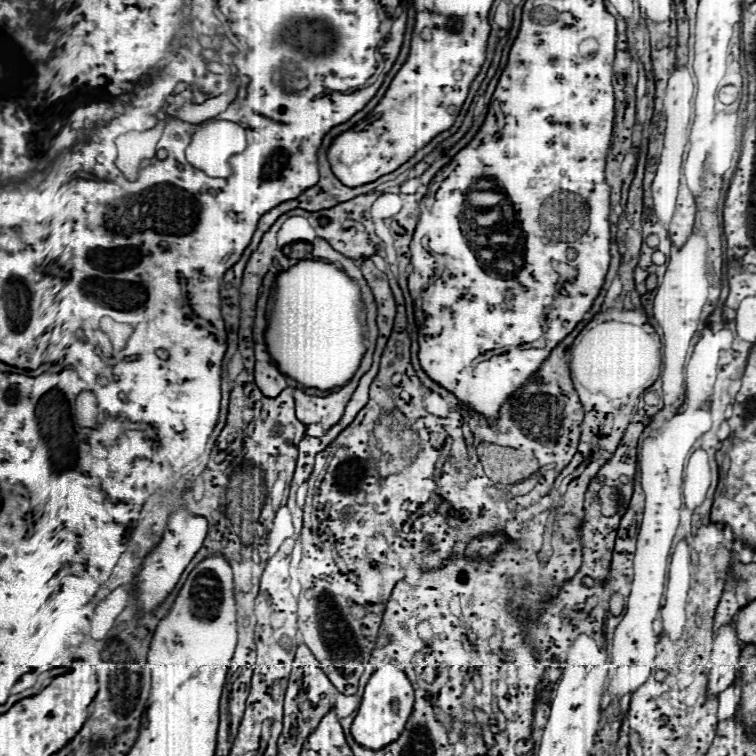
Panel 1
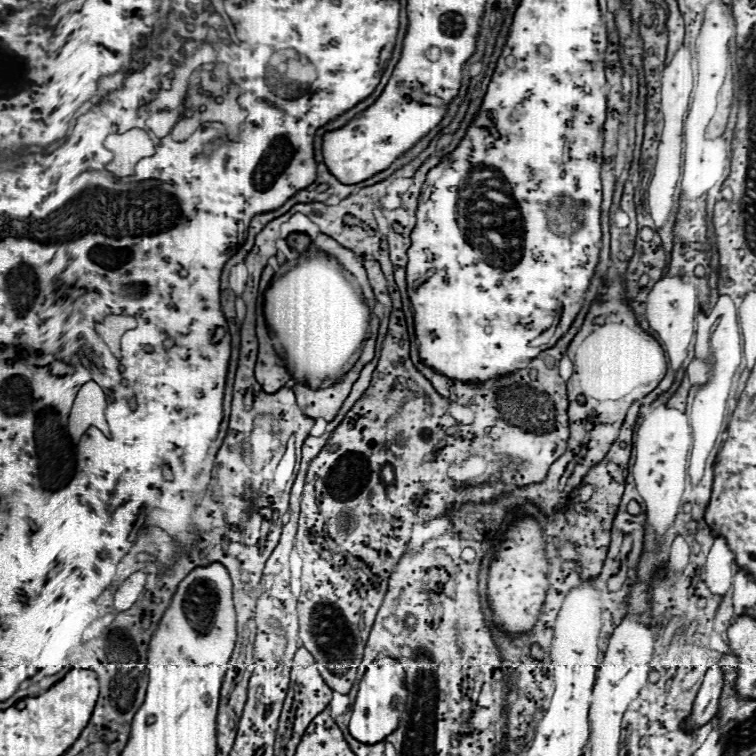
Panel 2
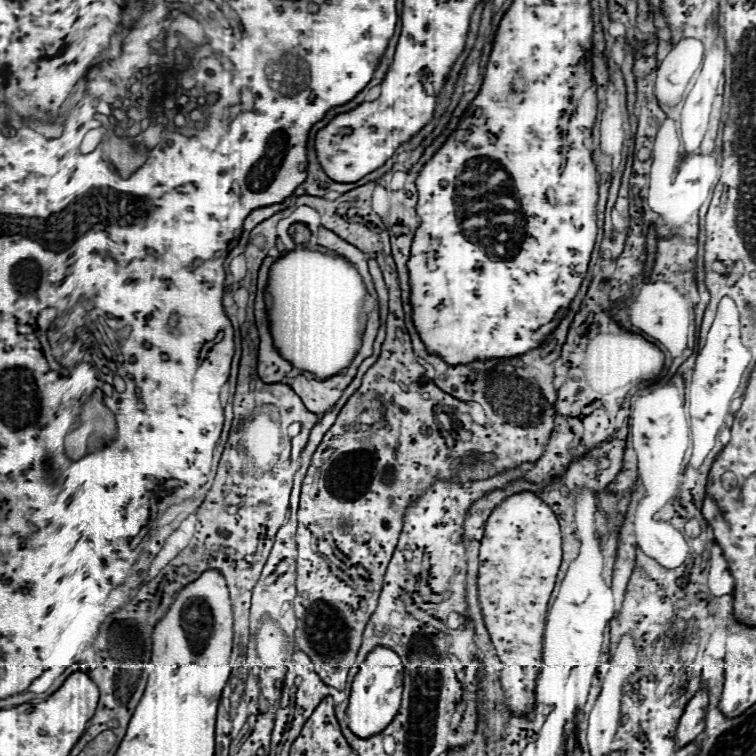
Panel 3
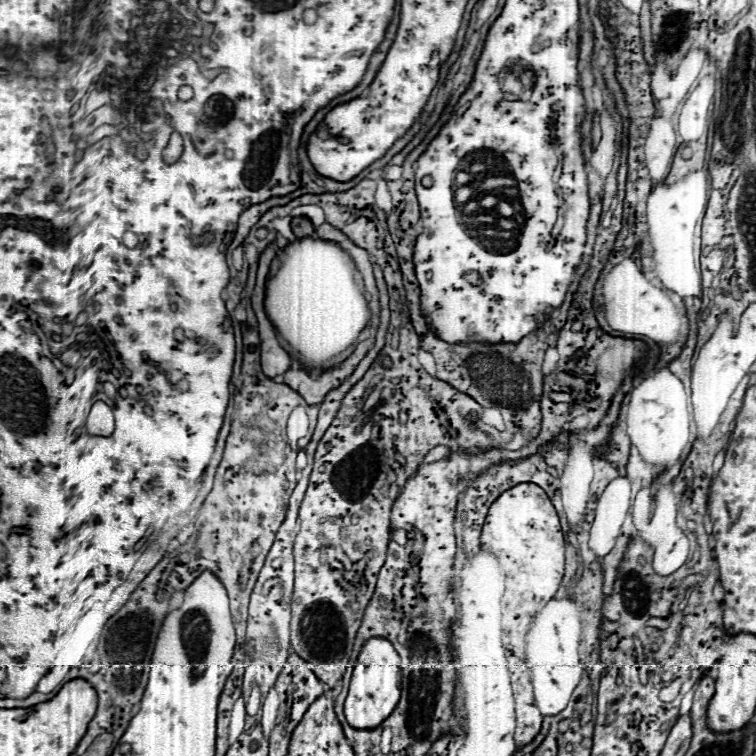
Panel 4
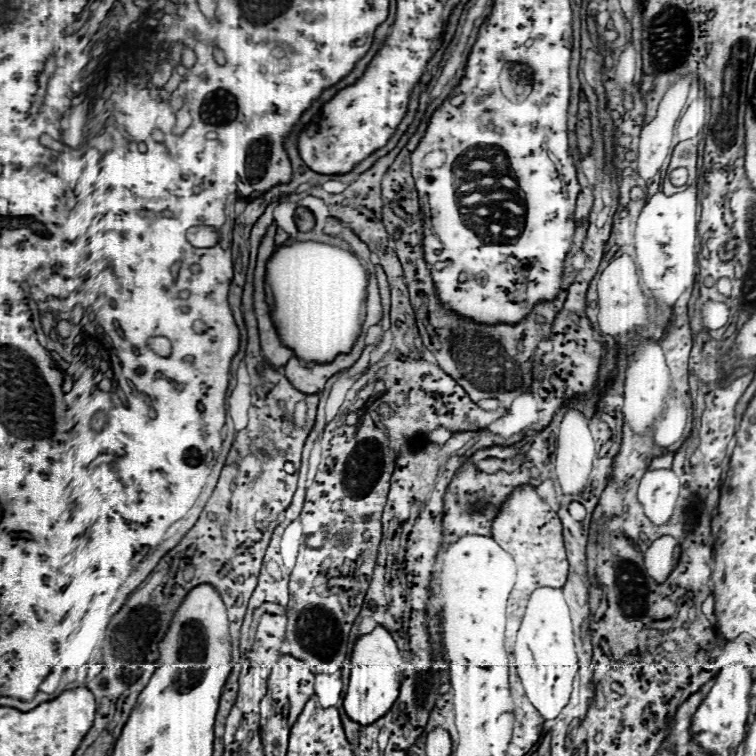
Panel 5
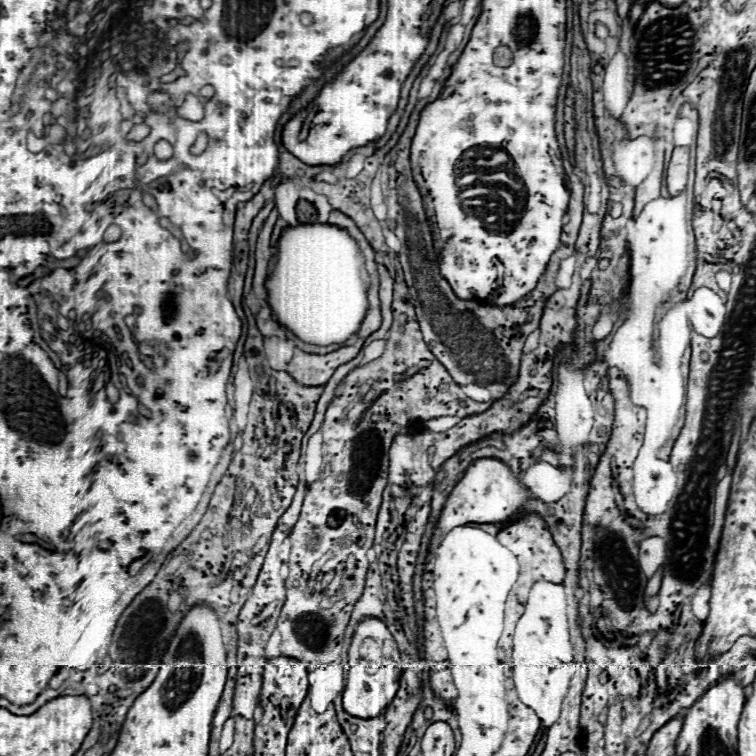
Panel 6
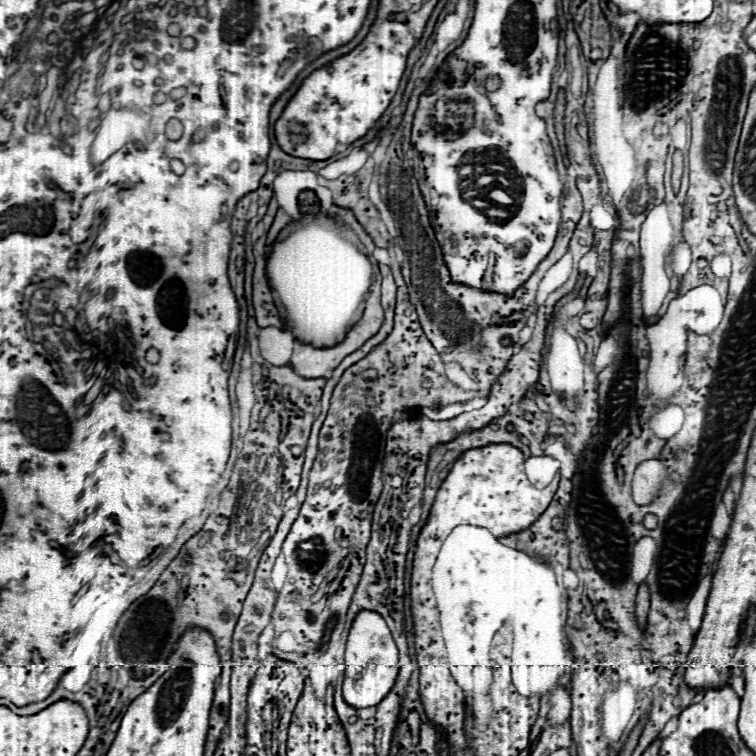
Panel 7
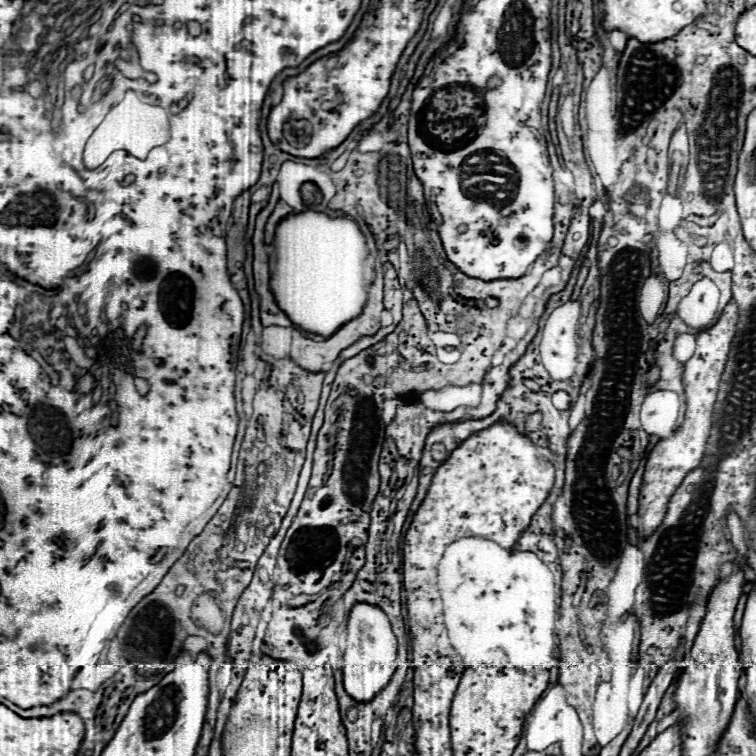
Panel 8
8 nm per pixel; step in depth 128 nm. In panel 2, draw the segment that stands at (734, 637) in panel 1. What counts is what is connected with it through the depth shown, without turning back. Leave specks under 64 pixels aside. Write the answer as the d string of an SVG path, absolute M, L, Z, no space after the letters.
M712 664L706 672L706 678L702 682L702 688L696 696L692 716L688 718L688 728L694 730L706 722L710 722L718 712L718 700L724 686L724 672L718 664Z

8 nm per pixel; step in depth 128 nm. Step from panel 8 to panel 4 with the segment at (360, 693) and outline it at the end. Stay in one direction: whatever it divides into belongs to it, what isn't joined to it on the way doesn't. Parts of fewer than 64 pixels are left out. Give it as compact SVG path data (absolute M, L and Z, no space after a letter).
M370 638L362 646L362 652L356 660L354 674L350 680L350 692L344 702L344 714L348 724L356 726L358 730L370 730L380 726L384 718L388 718L394 712L400 700L400 680L402 680L400 658L394 646L384 638Z

